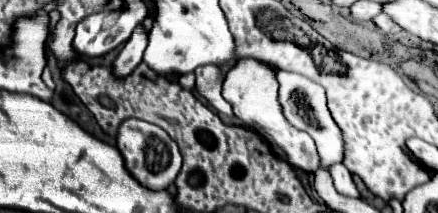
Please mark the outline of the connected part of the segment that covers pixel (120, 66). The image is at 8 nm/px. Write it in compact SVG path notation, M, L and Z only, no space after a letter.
M137 27L129 41L123 45L117 59L113 61L113 65L111 65L113 75L115 77L127 77L141 63L145 47L147 47L147 31L143 27Z

